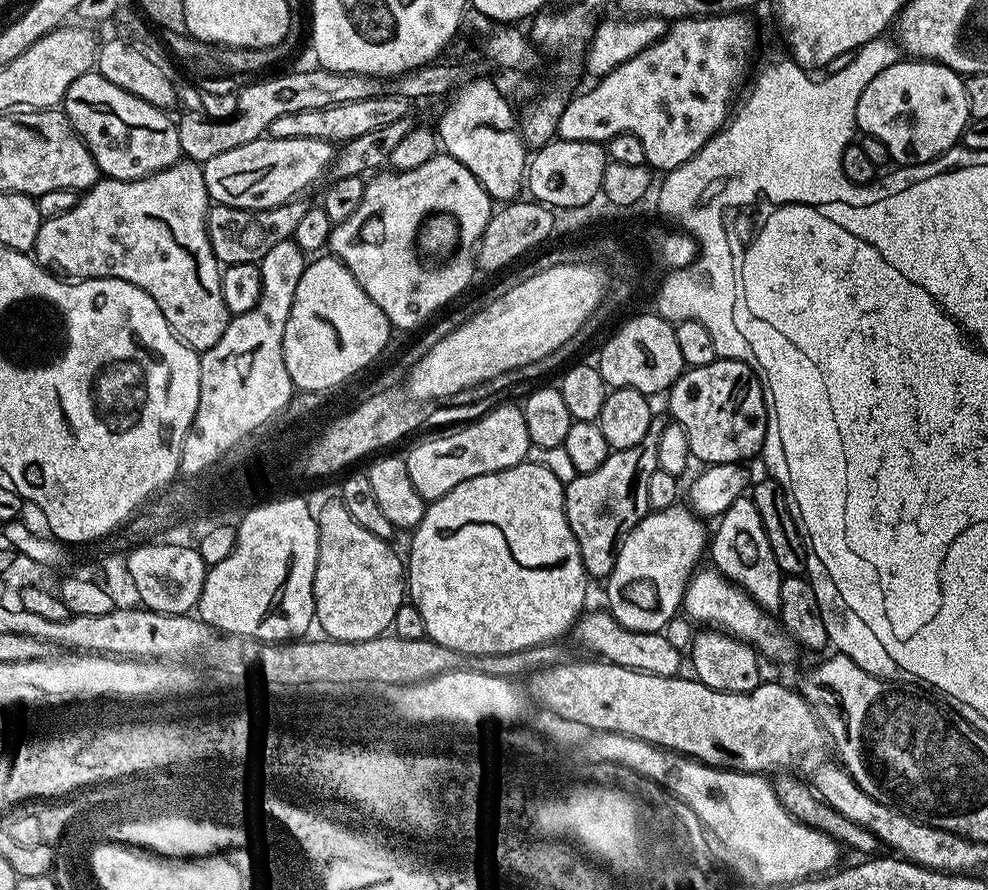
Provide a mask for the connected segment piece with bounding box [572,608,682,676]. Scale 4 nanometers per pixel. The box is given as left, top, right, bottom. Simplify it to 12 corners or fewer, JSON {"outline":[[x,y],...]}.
{"outline":[[607,609],[572,631],[607,663],[675,676],[679,650],[665,633],[634,632]]}

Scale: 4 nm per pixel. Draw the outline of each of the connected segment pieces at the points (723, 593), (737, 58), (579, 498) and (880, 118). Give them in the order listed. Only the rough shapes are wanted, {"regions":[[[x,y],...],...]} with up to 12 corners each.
{"regions":[[[715,567],[689,580],[682,612],[792,660],[781,625]],[[743,12],[671,21],[573,95],[559,139],[633,132],[673,172],[753,75]],[[665,417],[565,487],[589,577],[609,576],[650,511]],[[900,58],[862,90],[856,126],[900,166],[961,143],[965,77]]]}

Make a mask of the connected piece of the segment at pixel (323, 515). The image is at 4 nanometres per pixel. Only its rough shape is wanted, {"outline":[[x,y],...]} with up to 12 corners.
{"outline":[[339,499],[318,508],[315,623],[385,635],[406,564]]}

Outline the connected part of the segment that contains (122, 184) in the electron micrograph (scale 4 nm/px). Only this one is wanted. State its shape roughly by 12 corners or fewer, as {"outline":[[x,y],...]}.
{"outline":[[203,167],[100,178],[34,259],[146,290],[203,350],[230,319]]}

